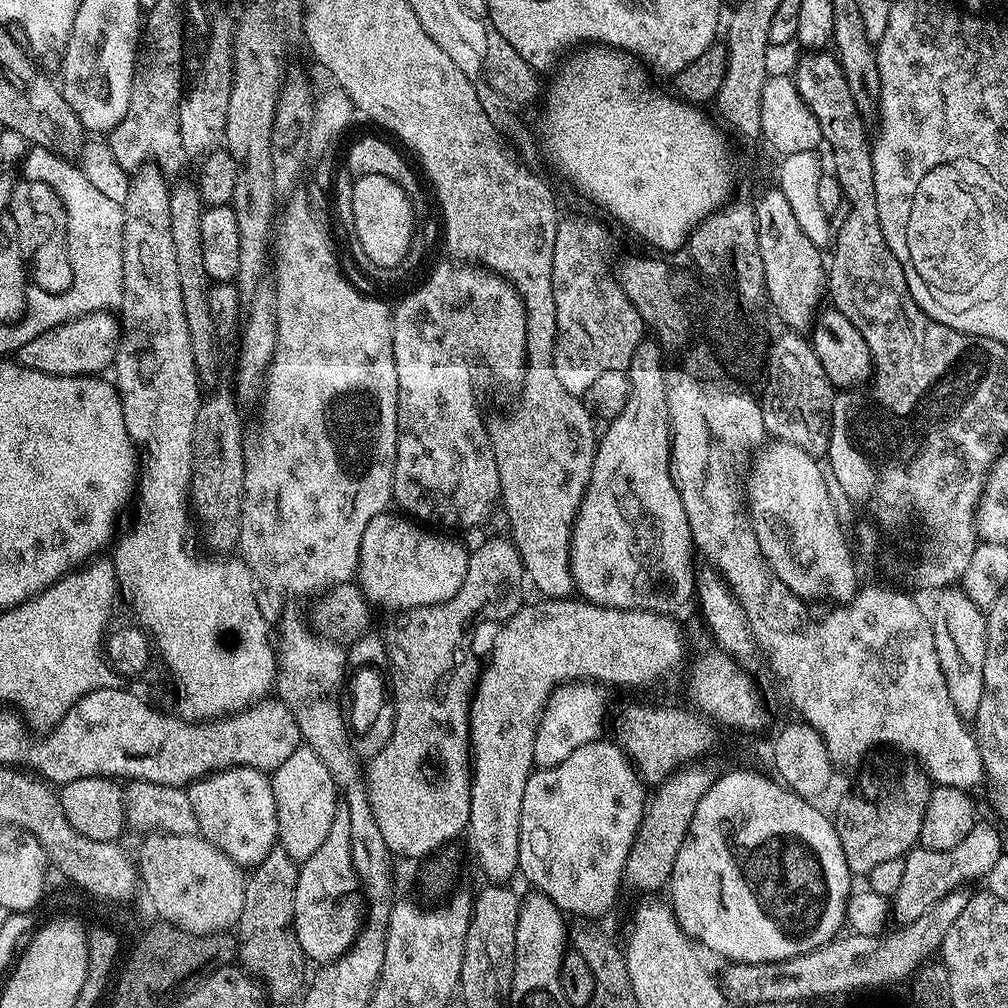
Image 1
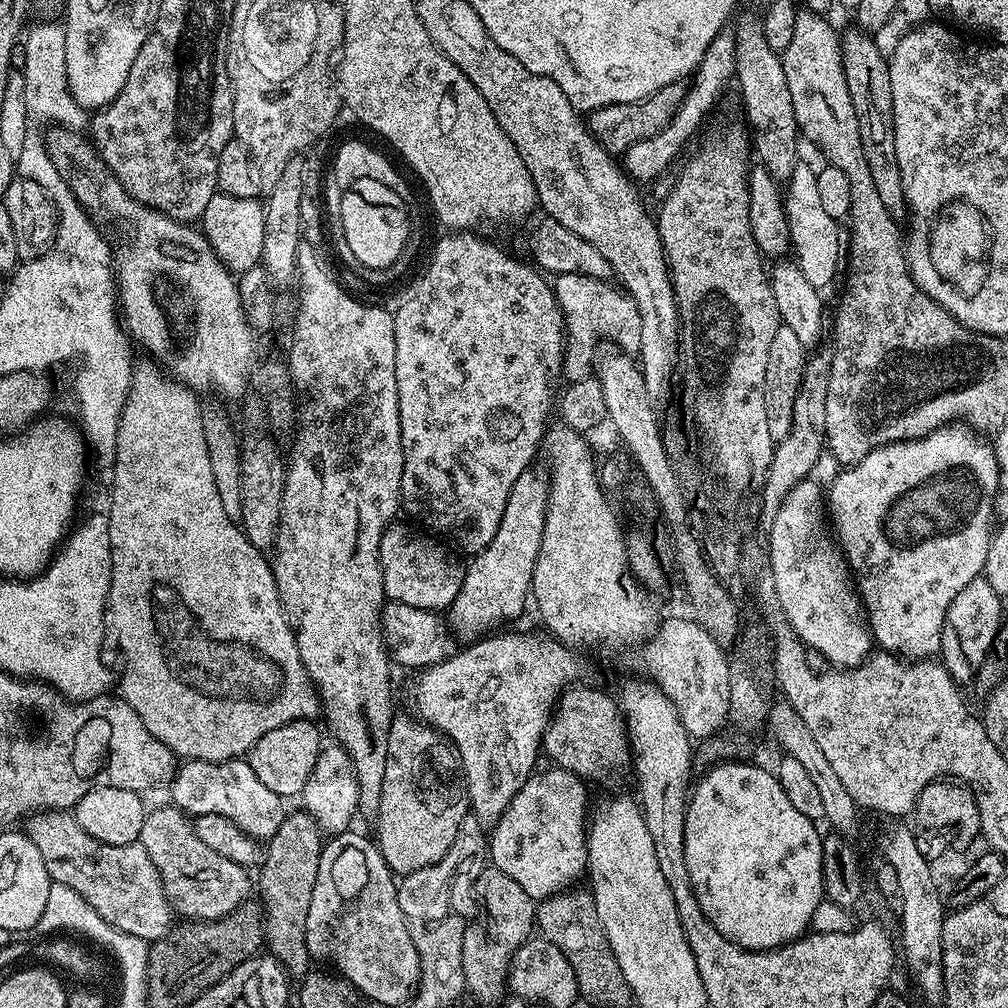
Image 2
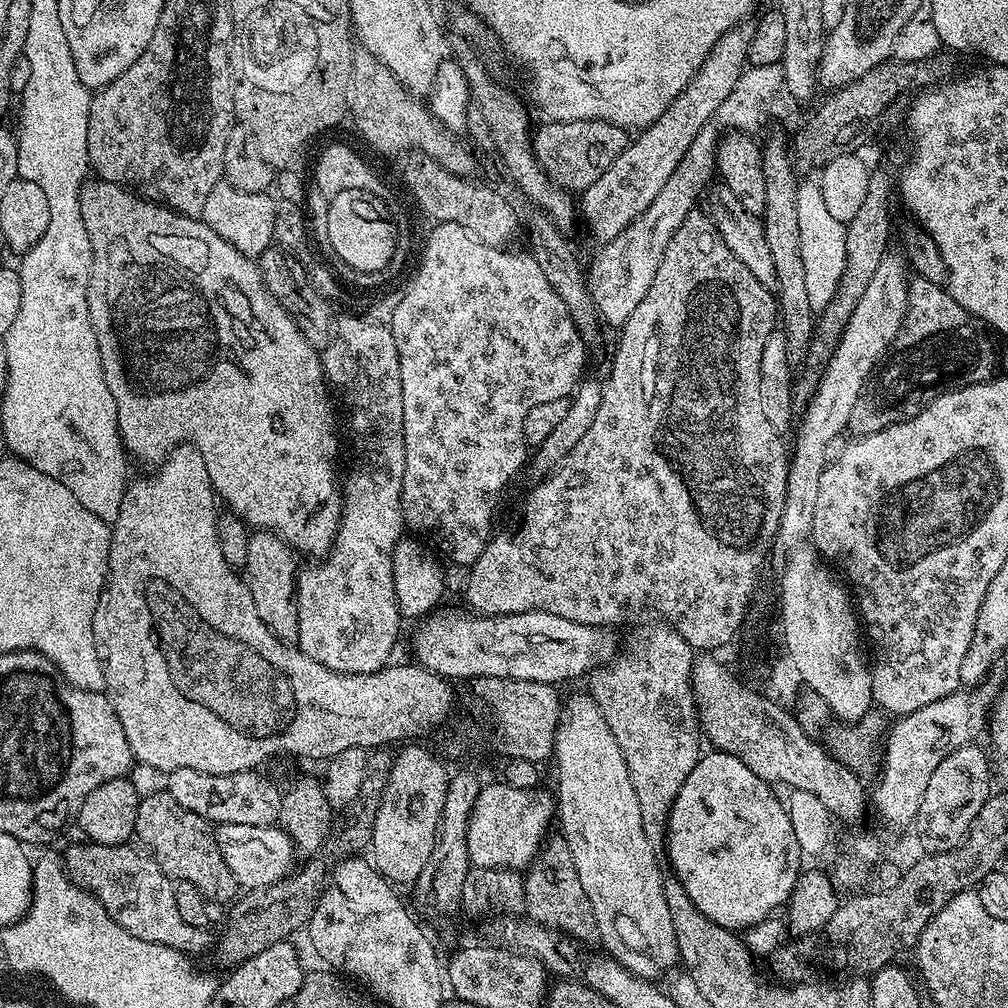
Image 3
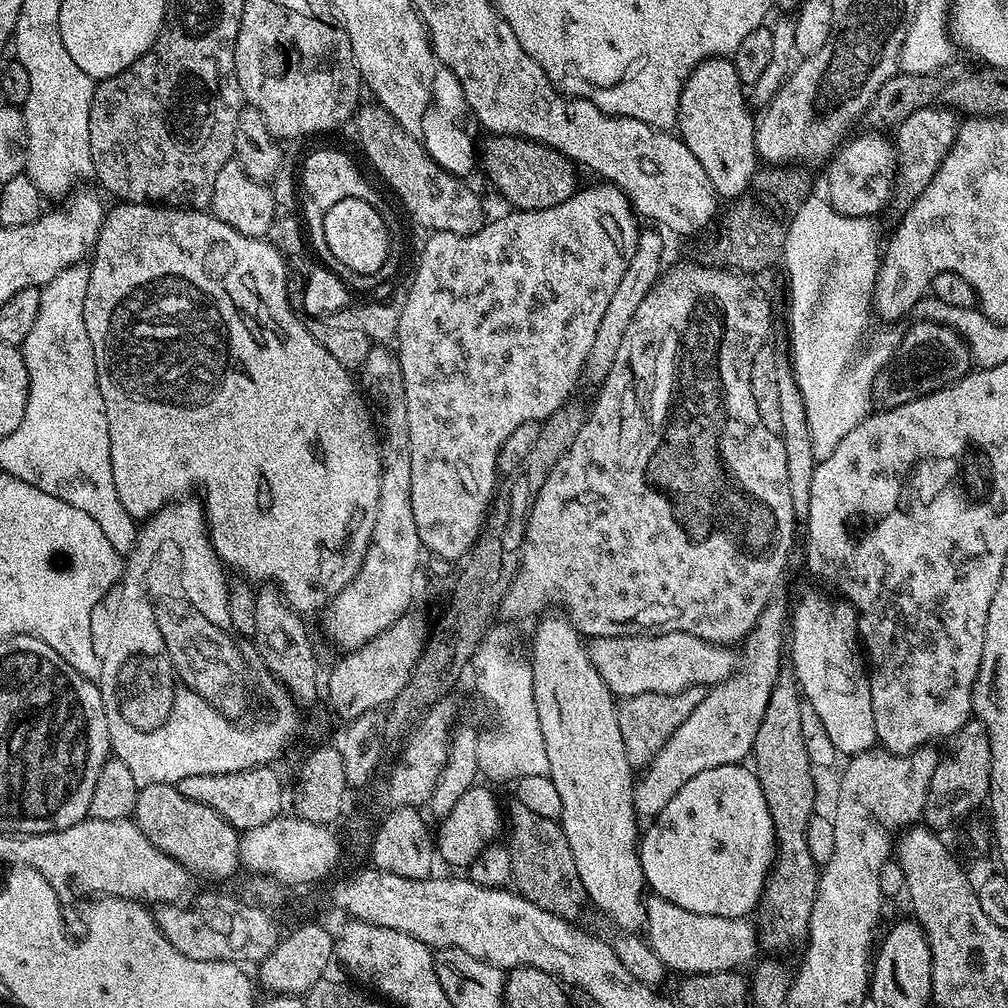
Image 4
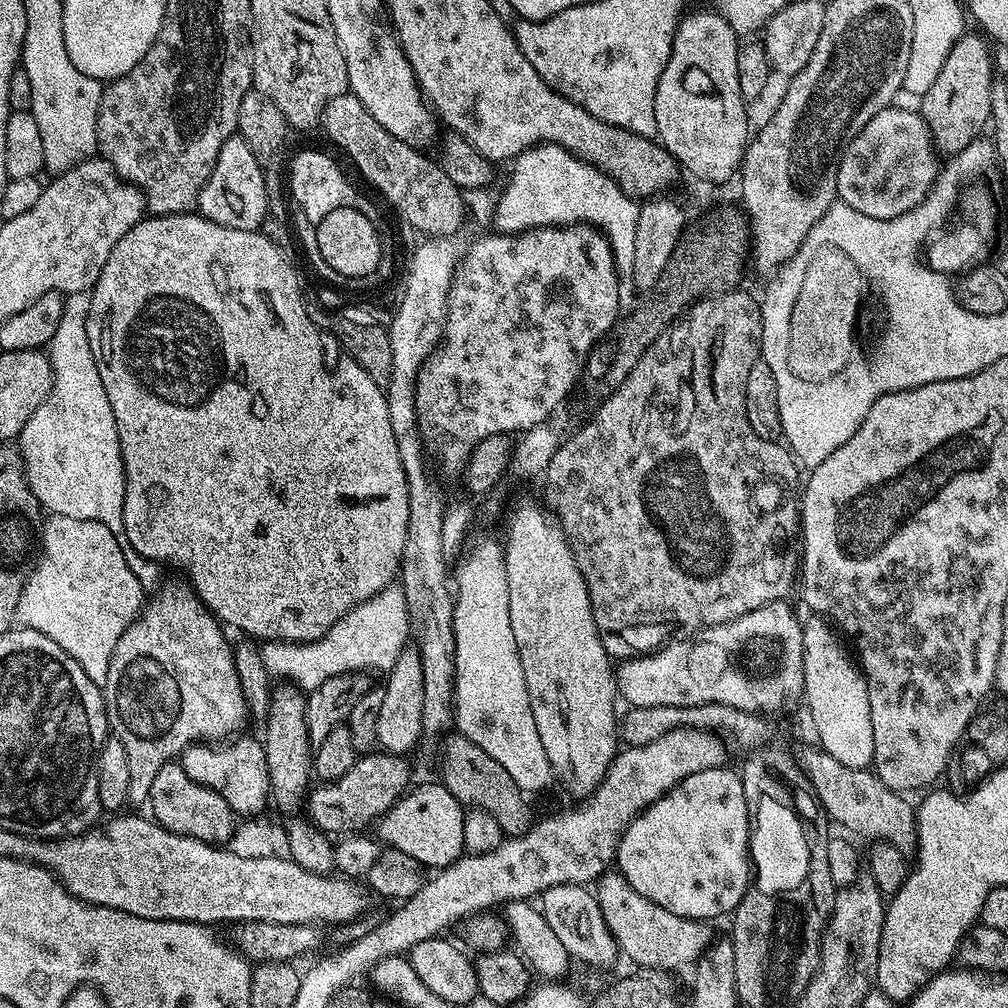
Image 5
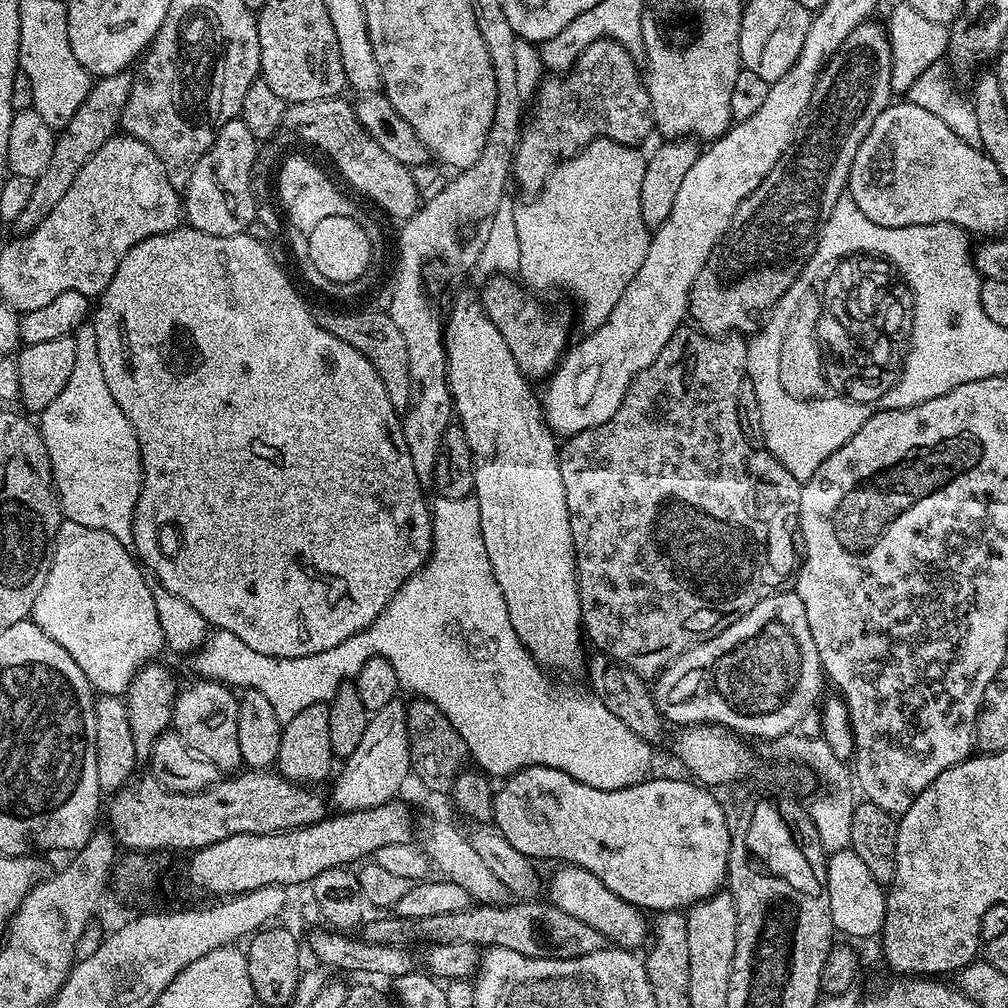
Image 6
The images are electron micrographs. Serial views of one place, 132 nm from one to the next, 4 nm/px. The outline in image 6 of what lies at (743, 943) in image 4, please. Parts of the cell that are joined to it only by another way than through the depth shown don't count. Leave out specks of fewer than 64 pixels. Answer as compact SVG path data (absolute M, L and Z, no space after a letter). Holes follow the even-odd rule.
M560 866L549 880L546 880L547 899L558 910L570 914L570 918L578 918L578 922L586 922L586 926L594 926L594 930L605 936L607 941L629 950L643 947L650 934L650 926L643 913L633 907L632 904L618 898L613 891L607 890L590 870L585 868L573 868Z

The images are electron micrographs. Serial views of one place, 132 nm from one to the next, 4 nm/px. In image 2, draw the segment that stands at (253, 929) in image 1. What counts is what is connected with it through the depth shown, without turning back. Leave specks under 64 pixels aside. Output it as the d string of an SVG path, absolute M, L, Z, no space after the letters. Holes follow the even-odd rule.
M289 811L282 826L266 841L259 865L258 899L264 906L264 943L292 978L307 976L313 963L306 946L306 914L310 914L310 898L314 898L321 847L322 833L311 814Z

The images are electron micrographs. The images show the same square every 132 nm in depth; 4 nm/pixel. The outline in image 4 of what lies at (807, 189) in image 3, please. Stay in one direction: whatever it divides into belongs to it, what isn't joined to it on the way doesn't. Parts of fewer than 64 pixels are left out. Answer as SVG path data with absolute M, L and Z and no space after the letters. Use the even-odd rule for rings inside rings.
M813 194L804 200L802 206L798 206L798 210L792 215L792 219L787 221L786 228L788 228L788 233L785 234L784 240L782 236L782 248L784 244L782 264L784 260L784 272L788 275L788 318L786 318L786 328L796 328L796 340L790 345L790 363L792 373L794 373L798 382L798 390L802 394L804 405L806 406L806 422L808 423L810 442L814 446L814 458L819 462L830 458L830 454L834 454L838 442L842 442L842 438L846 438L846 434L850 434L850 430L854 430L854 426L858 426L873 411L876 380L880 377L880 371L887 368L888 361L893 359L894 349L898 343L898 336L897 333L880 332L865 348L860 348L860 343L863 342L864 335L868 332L868 323L874 320L872 291L874 290L876 275L880 269L882 236L880 240L880 232L876 229L875 223L877 221L875 219L867 216L847 216L846 214L842 214L832 207L827 199L820 197L819 200L818 196Z

